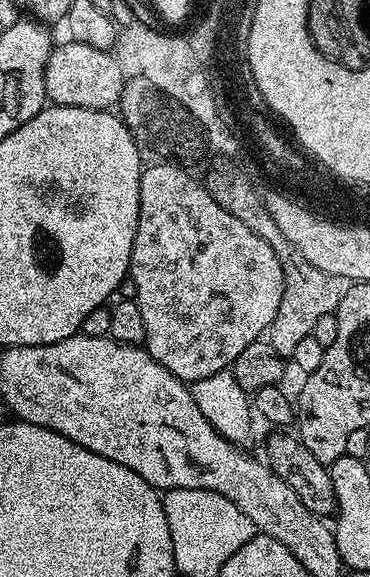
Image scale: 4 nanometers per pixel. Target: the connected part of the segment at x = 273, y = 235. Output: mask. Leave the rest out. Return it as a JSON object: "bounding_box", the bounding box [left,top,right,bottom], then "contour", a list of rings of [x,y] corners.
{"bounding_box":[202,161,350,359],"contour":[[[219,161],[216,165],[206,166],[204,172],[202,181],[204,187],[210,192],[210,196],[214,196],[214,200],[218,200],[218,204],[222,204],[222,208],[226,208],[230,216],[242,220],[242,224],[246,224],[250,232],[258,232],[258,236],[262,236],[262,240],[266,240],[266,244],[274,248],[282,264],[284,273],[282,304],[278,304],[278,312],[266,331],[266,338],[280,353],[281,358],[291,359],[294,347],[301,340],[306,340],[306,336],[312,334],[317,321],[322,316],[336,313],[338,304],[344,293],[348,291],[350,283],[347,278],[330,276],[330,272],[322,272],[322,268],[314,268],[314,264],[310,264],[310,260],[306,260],[306,256],[302,256],[302,252],[298,252],[298,248],[294,248],[294,244],[290,244],[290,240],[282,236],[278,224],[274,224],[274,219],[267,211],[258,191],[250,187],[245,178],[241,177],[240,170],[237,170],[236,166],[229,165],[229,162]]]}

